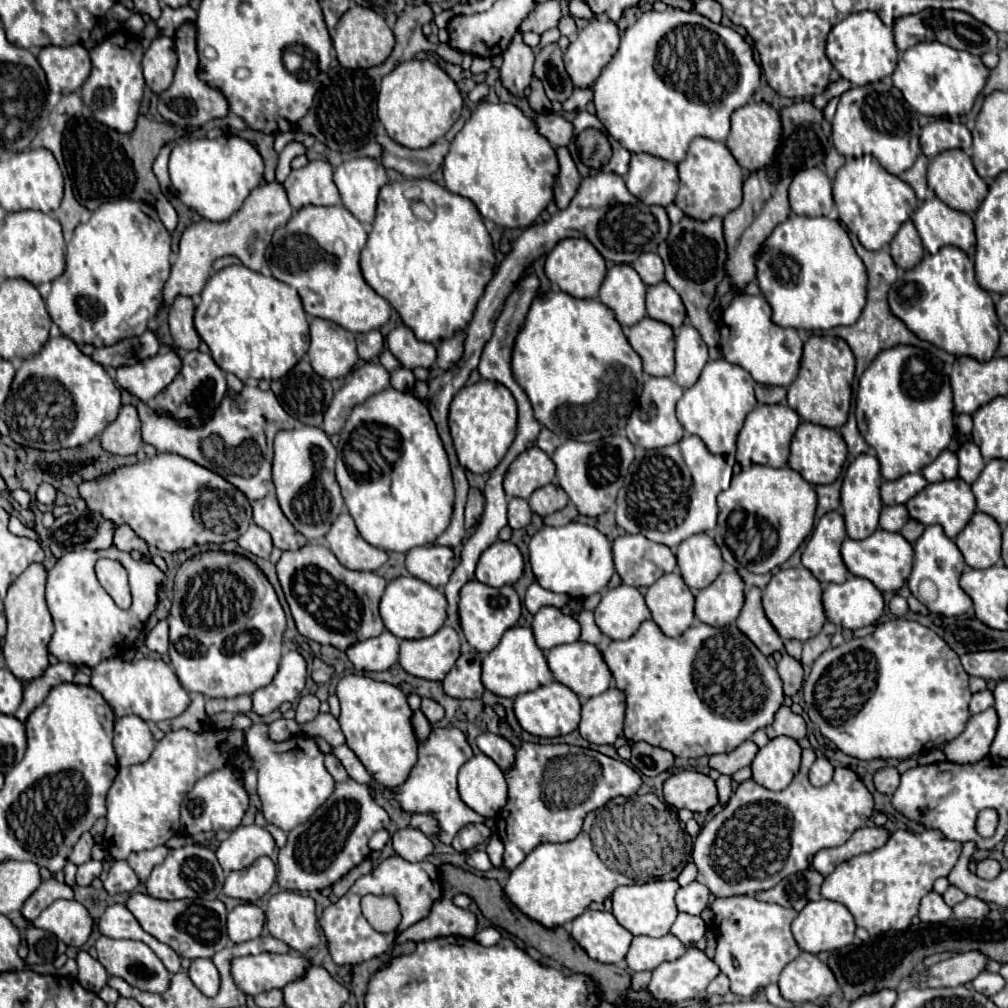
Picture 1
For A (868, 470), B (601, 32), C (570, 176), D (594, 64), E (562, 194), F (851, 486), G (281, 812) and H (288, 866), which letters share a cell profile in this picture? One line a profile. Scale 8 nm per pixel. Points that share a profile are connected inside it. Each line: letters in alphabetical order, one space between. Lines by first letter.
A F
B D
C E
G
H

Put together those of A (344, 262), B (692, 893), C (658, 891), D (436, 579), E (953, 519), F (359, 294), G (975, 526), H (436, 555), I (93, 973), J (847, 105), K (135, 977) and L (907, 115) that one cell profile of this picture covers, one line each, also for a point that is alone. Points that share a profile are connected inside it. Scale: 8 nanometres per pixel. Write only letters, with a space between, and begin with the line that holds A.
A F
B
C
D H
E
G
I
J L
K

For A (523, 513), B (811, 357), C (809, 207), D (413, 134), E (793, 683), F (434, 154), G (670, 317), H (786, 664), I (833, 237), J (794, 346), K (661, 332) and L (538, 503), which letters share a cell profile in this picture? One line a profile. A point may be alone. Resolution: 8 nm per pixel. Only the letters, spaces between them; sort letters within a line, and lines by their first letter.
A
B
C
D
E H
F
G
I
J
K
L

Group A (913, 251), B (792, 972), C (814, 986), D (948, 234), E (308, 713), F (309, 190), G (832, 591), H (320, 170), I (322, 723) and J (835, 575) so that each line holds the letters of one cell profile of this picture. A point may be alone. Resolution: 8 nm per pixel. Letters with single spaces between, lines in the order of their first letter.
A
B C
D
E
F H
G
I
J

